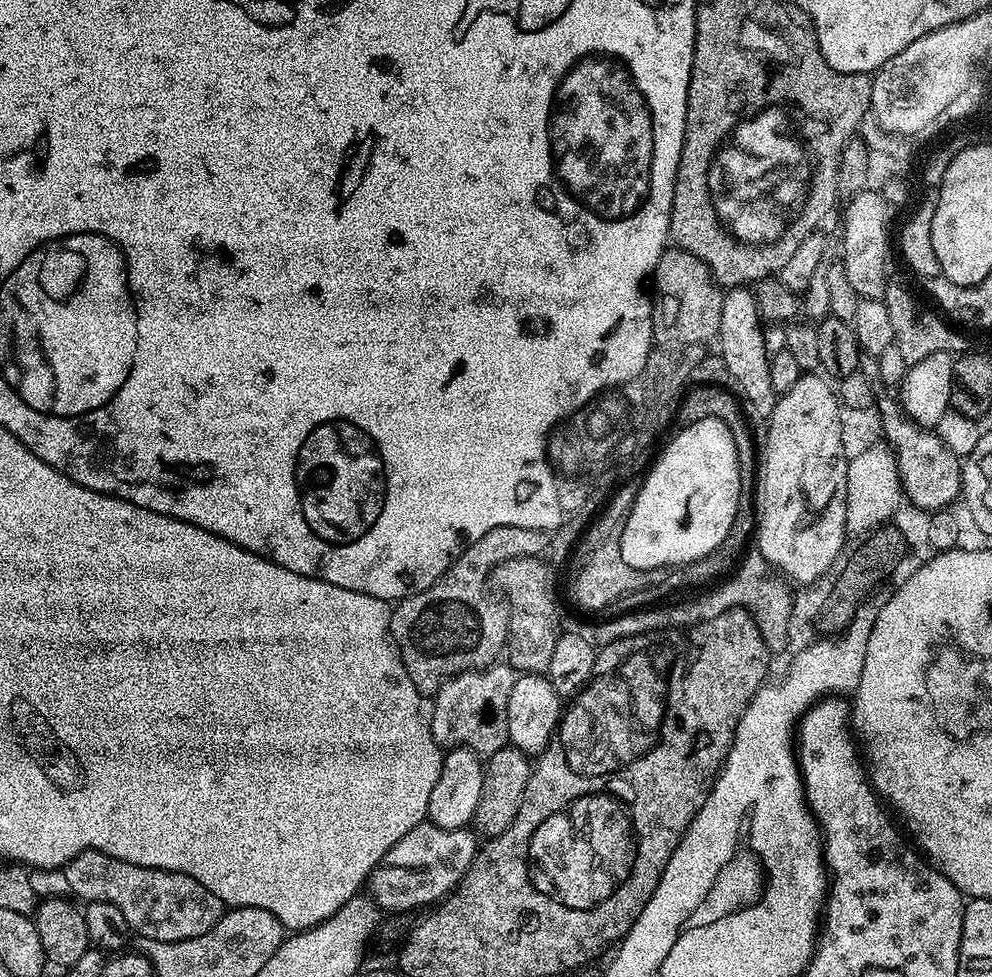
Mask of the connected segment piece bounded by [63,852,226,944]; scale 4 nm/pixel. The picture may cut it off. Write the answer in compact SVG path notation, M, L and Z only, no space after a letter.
M83 852L75 856L63 871L68 892L77 901L104 902L118 907L129 929L146 940L173 944L179 940L198 938L214 927L226 911L225 901L221 897L215 896L206 890L206 886L186 874L134 866L101 852Z

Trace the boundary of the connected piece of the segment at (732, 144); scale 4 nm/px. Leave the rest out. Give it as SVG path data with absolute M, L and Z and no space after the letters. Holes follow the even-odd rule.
M765 106L754 114L756 124L748 126L748 119L741 119L720 149L724 166L718 173L718 191L715 193L715 198L719 203L719 212L723 213L723 219L727 221L727 224L732 224L732 228L736 228L736 232L740 232L744 240L768 240L768 236L776 236L776 232L780 232L780 216L776 216L776 212L772 212L772 204L764 200L764 188L768 188L768 184L764 182L760 184L760 179L765 179L764 172L768 172L768 168L774 168L779 172L776 164L798 162L798 147L788 146L788 140L795 142L798 139L793 121L791 124L789 120L787 111L778 114L778 106ZM754 140L762 142L762 150L758 148L758 152L762 152L758 154L758 164L742 166L742 162L736 162L732 150L750 150L750 156L752 156Z

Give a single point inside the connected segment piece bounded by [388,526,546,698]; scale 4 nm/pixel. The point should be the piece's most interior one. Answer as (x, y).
(445, 631)

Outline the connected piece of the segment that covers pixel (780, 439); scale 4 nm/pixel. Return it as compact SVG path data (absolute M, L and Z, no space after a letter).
M802 374L790 390L779 393L774 414L768 420L768 434L763 441L764 461L760 464L760 481L756 484L756 548L793 585L812 584L822 579L832 567L835 569L846 537L844 491L849 457L844 451L840 425L842 405L837 389L833 385L831 388L827 382L820 374Z

